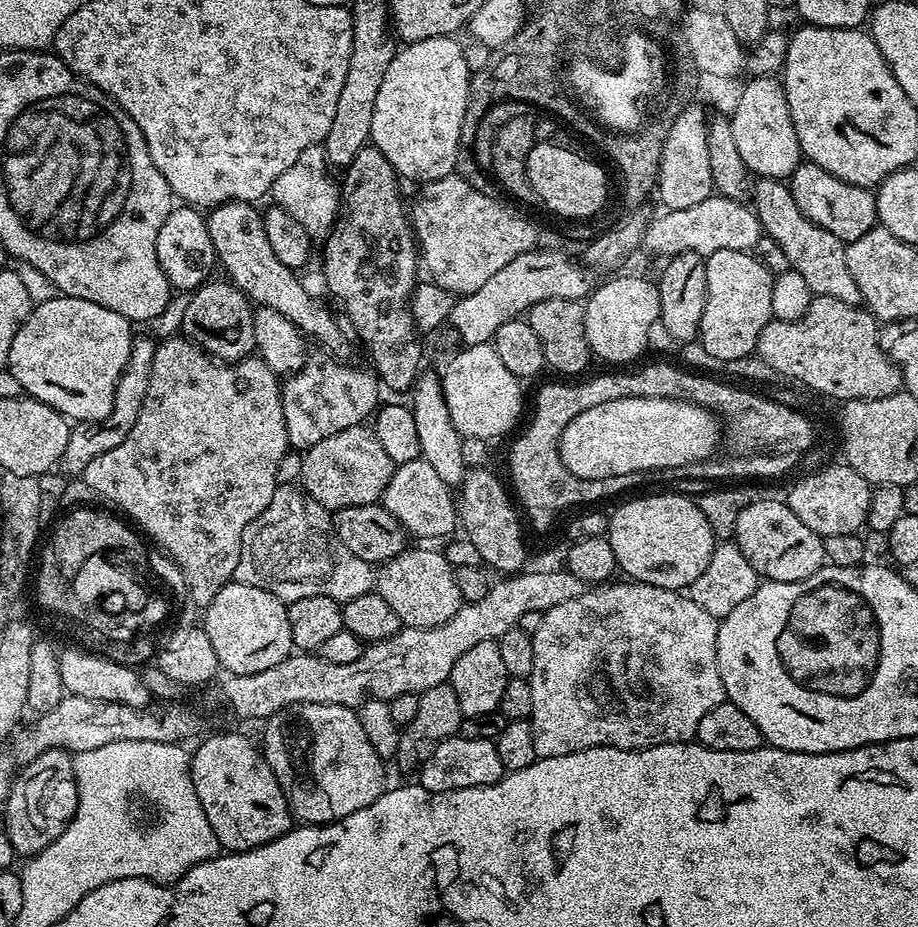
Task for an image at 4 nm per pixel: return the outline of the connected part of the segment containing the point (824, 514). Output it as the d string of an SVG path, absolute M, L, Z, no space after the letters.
M847 462L829 463L814 472L801 475L801 480L789 490L786 503L810 530L825 538L832 535L857 534L868 523L868 510L872 488L858 470L851 468Z

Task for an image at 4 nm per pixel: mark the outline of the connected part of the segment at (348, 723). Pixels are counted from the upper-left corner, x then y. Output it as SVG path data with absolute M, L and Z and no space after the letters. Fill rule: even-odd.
M295 704L267 717L264 726L264 757L270 770L274 770L274 778L278 778L278 786L288 799L288 807L297 821L308 826L333 824L354 814L354 810L362 810L362 806L370 806L386 791L385 761L366 739L357 709L329 704Z

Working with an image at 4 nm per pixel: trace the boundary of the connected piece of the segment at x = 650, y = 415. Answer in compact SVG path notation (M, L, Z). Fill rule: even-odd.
M623 396L602 406L590 406L562 430L560 457L578 478L605 480L635 471L659 473L660 468L696 464L716 451L722 439L722 424L716 413L690 400Z

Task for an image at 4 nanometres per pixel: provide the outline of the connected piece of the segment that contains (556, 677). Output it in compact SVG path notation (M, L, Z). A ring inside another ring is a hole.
M608 582L603 586L589 587L578 598L570 598L570 602L558 602L558 606L544 613L542 626L532 633L534 642L534 666L532 675L527 677L530 690L534 697L534 710L530 723L534 730L534 750L537 757L565 756L587 748L652 748L656 744L686 744L695 741L698 722L703 716L714 710L714 706L725 703L726 697L722 686L722 674L718 670L718 654L716 639L720 625L717 617L706 614L698 602L680 590L659 588L639 582L624 582L616 584Z

